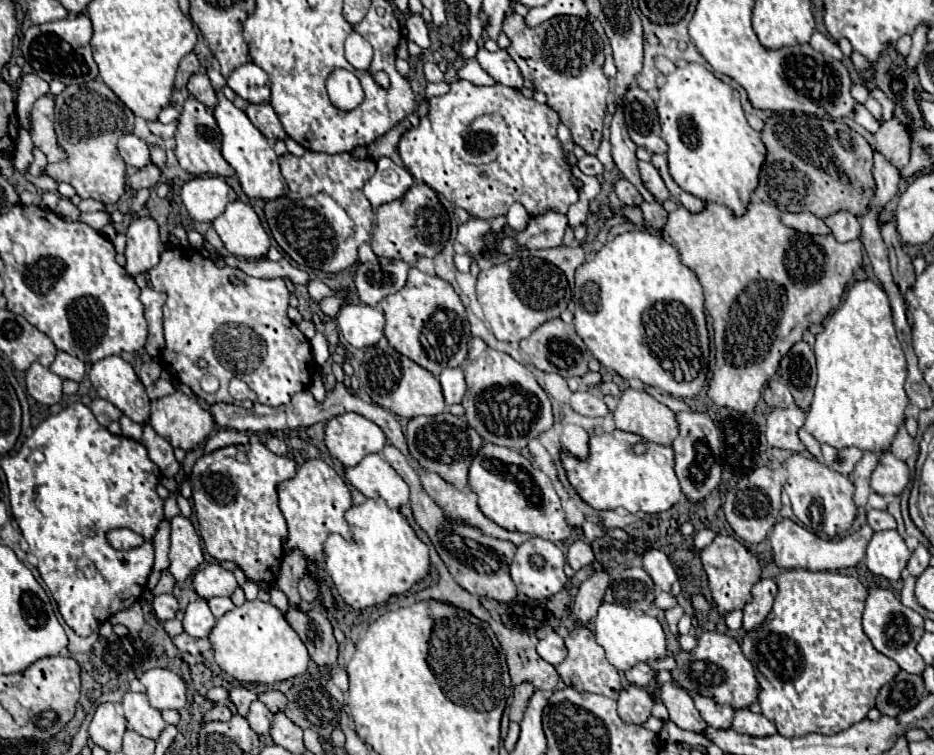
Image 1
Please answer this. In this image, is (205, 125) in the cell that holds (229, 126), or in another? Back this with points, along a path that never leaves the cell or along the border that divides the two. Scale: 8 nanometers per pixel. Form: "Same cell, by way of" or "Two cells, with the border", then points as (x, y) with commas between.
Two cells, with the border (212, 109), (212, 114), (218, 123), (218, 128), (220, 128), (222, 135), (222, 156), (235, 170), (235, 175)

